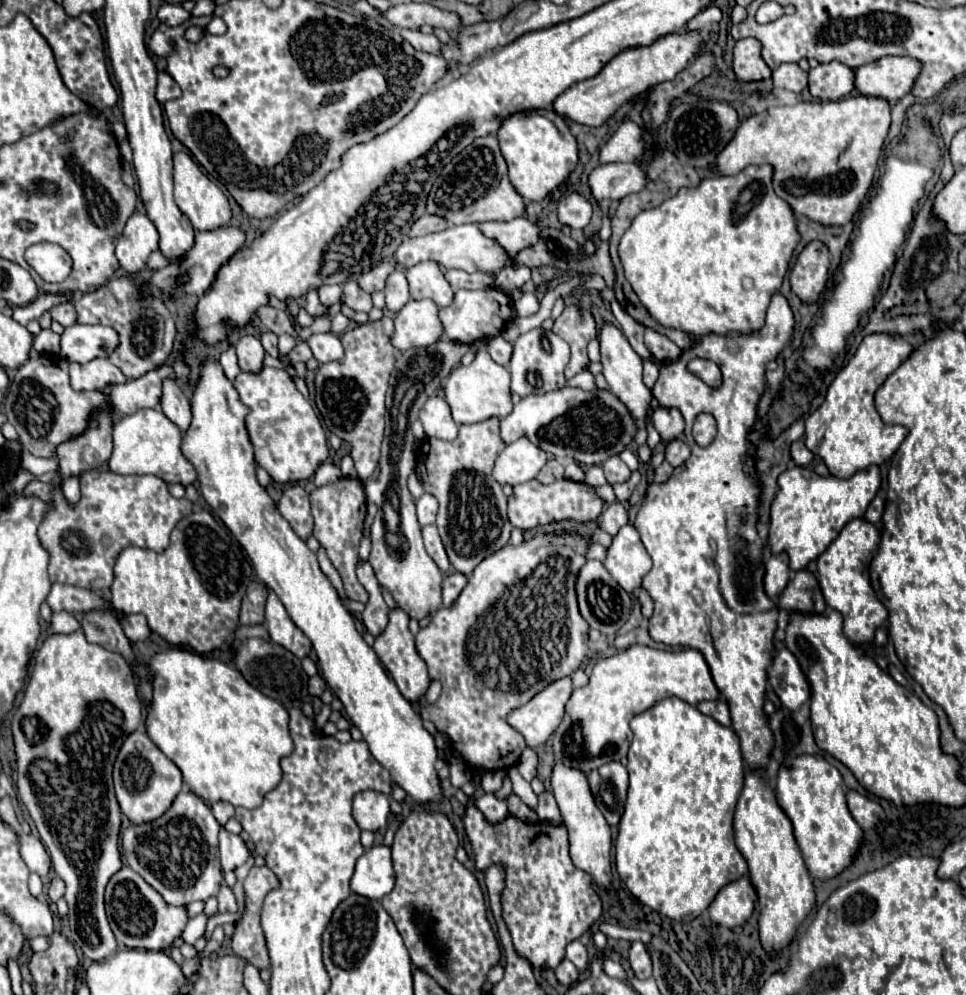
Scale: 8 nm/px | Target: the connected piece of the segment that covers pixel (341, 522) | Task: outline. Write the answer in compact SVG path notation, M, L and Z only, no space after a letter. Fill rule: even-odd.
M341 477L339 481L331 485L317 487L311 493L311 513L315 517L313 537L321 543L321 547L325 547L331 563L339 571L347 597L365 603L367 591L361 587L361 583L355 577L355 565L359 557L357 551L359 551L359 543L363 537L363 521L365 521L365 493L363 493L359 479Z

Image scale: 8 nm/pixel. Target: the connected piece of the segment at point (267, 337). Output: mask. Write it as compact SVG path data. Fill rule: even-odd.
M263 333L263 335L261 335L261 345L265 347L267 355L271 355L271 357L275 357L275 359L281 359L281 353L279 353L279 349L277 349L277 335L275 335L275 333Z

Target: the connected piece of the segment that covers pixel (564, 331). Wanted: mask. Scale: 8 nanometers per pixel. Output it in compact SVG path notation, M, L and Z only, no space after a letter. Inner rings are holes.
M567 305L555 321L553 333L571 345L571 361L565 369L565 377L571 379L589 365L587 343L597 337L597 323L589 309L583 309L581 305Z

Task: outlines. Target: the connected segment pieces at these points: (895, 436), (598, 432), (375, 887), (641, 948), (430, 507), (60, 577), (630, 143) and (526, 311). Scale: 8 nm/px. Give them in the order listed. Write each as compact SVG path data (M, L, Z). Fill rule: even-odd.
M883 333L867 335L851 361L829 385L825 403L805 421L805 445L823 459L831 475L851 477L851 473L857 473L869 465L881 465L903 443L907 429L901 425L885 425L875 411L873 395L887 379L887 375L893 373L911 351L913 345L905 339Z
M563 387L553 393L523 397L513 411L501 419L501 439L515 443L519 437L527 437L533 445L555 457L573 457L579 463L599 465L633 441L635 421L611 391Z
M373 845L357 859L355 873L351 877L351 891L367 899L383 899L395 885L395 873L391 865L391 847Z
M635 941L629 949L629 961L631 961L631 969L635 971L637 979L649 979L651 977L651 957L645 949L645 943Z
M423 493L417 499L417 517L419 517L419 525L421 527L435 523L435 517L437 517L437 501L435 501L433 495Z
M95 469L81 475L81 501L77 507L69 507L65 503L65 497L59 487L51 487L41 481L33 481L23 491L25 495L37 495L43 501L53 501L53 511L45 515L41 527L39 527L39 539L41 545L49 551L49 577L53 583L67 583L77 585L83 589L105 589L113 581L113 565L117 561L117 555L129 547L137 545L143 549L153 549L161 553L169 545L169 535L173 527L191 513L191 501L175 499L169 495L167 485L155 477L155 475L117 475L109 469Z
M623 121L615 135L601 149L599 163L605 165L615 161L635 161L641 155L649 155L641 141L641 127L633 121Z
M523 293L523 297L519 301L515 301L515 311L519 317L535 315L539 311L539 301L537 301L535 293Z

